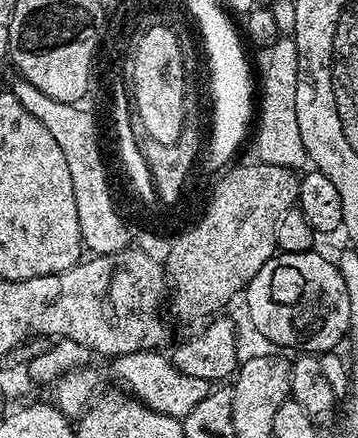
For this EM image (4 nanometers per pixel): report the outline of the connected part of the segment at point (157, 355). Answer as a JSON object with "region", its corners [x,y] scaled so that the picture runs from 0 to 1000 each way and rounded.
{"region":[[[447,799],[327,813],[310,831],[316,854],[335,865],[338,888],[355,890],[380,911],[394,913],[419,936],[466,950],[511,954],[531,945],[531,936],[542,936],[542,927],[553,927],[553,918],[564,918],[564,909],[575,909],[587,893],[584,868],[531,863],[531,854],[508,854],[508,845],[489,840],[478,820]]]}

